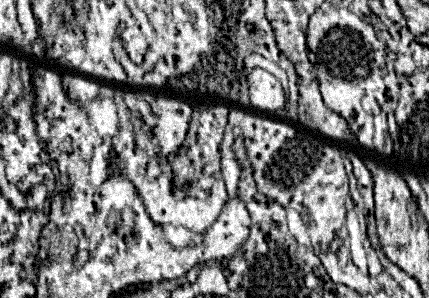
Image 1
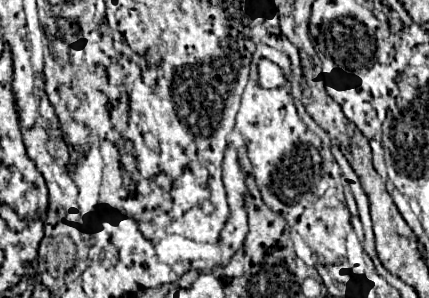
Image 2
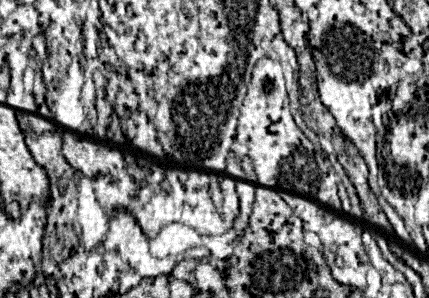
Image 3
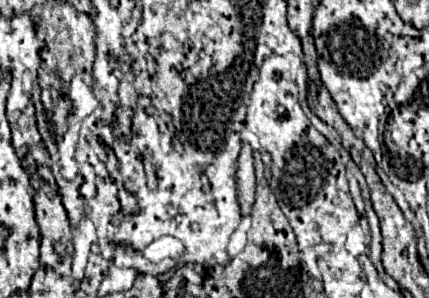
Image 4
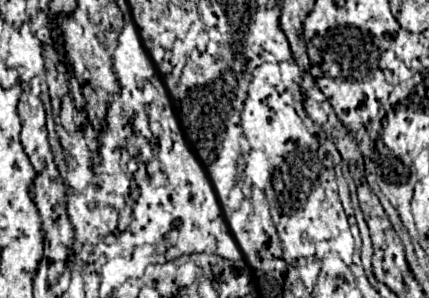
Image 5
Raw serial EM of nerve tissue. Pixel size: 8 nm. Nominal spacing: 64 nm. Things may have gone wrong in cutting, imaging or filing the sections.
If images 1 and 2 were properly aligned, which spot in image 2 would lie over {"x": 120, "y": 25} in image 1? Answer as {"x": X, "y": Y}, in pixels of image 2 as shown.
{"x": 122, "y": 11}

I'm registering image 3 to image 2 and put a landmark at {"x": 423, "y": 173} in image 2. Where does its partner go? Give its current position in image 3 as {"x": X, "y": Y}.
{"x": 417, "y": 188}

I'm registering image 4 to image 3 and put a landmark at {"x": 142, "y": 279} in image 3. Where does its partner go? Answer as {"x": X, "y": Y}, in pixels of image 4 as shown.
{"x": 140, "y": 283}

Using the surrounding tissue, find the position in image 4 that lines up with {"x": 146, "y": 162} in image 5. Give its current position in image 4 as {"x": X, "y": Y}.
{"x": 133, "y": 166}

